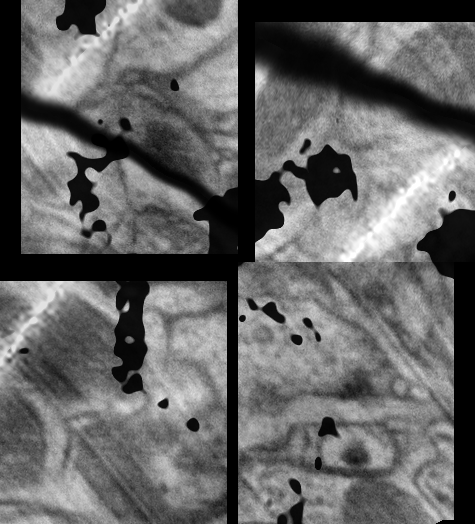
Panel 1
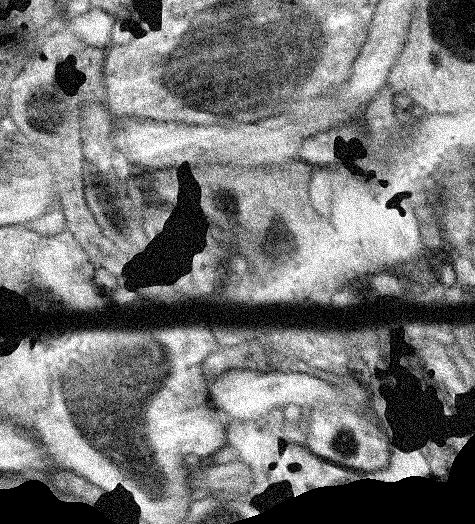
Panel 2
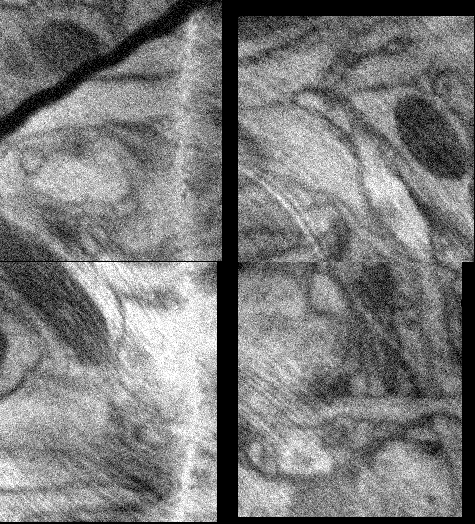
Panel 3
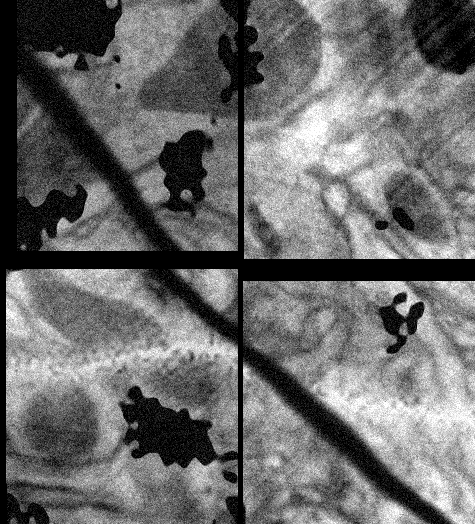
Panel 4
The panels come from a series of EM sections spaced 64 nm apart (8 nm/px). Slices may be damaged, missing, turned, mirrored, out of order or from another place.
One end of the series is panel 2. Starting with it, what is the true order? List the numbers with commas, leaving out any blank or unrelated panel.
2, 1, 4, 3

